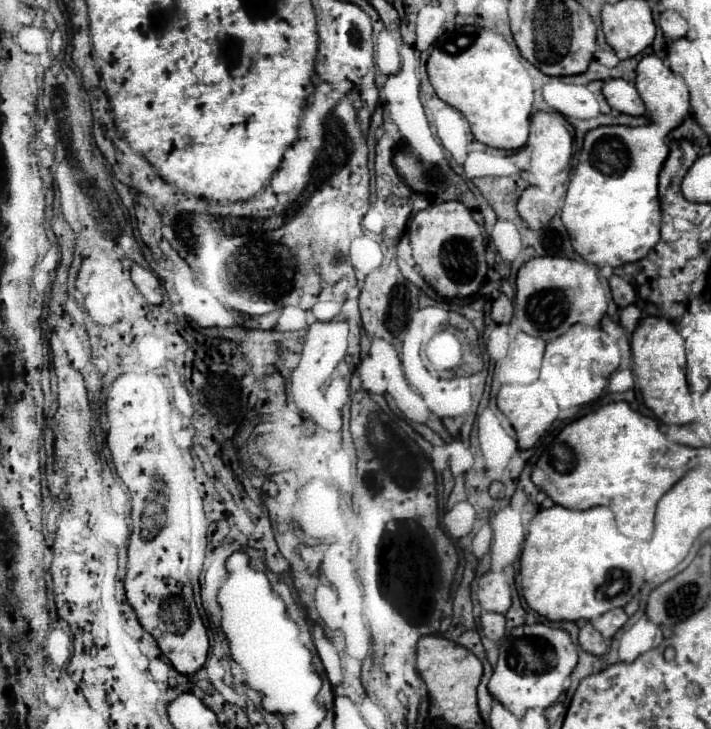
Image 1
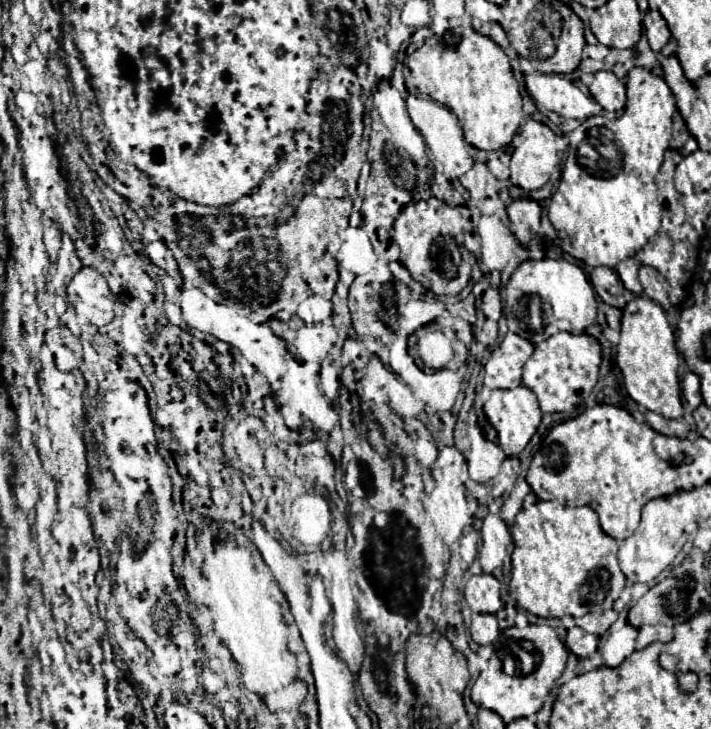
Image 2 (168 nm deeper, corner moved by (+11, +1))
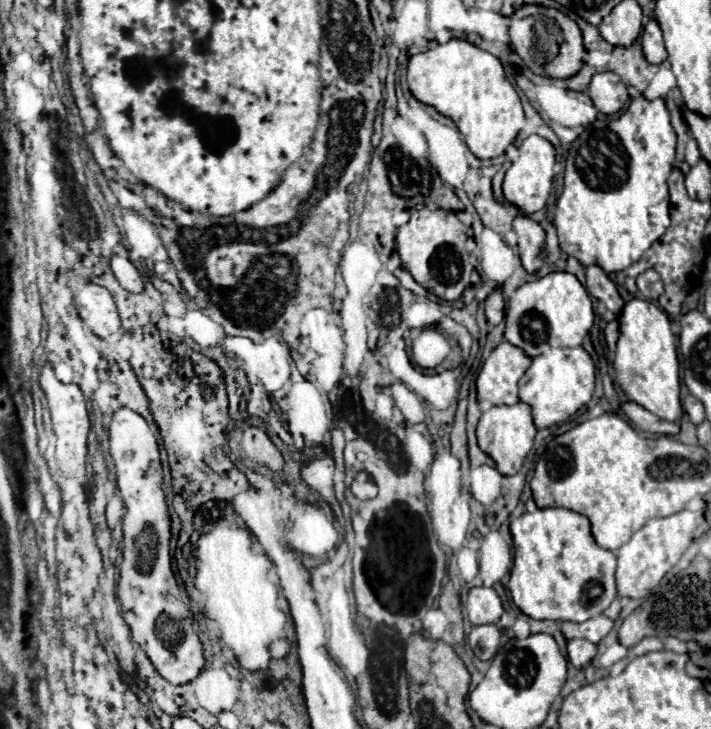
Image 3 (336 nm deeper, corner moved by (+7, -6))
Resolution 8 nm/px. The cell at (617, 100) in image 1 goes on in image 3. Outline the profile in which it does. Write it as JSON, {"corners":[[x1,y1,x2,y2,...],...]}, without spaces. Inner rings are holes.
{"corners":[[598,72,592,76,588,96,602,114,616,114,630,100,626,84,614,72]]}

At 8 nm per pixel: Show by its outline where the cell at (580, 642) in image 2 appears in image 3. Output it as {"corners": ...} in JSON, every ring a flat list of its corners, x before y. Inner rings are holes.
{"corners":[[578,638,578,640,568,640,568,660,574,668,584,668,592,662,596,656,596,644]]}

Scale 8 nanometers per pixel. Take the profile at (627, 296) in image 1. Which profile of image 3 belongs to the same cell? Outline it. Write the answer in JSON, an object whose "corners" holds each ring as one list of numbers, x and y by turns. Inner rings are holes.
{"corners":[[588,266,588,268,586,268,586,290,588,290,594,298,602,300,602,302,606,304,606,308,612,310,614,314,618,314,620,308,624,306,624,300,620,298,614,282,612,282,612,280,606,276,606,272,604,272,602,268,598,268,598,266]]}

